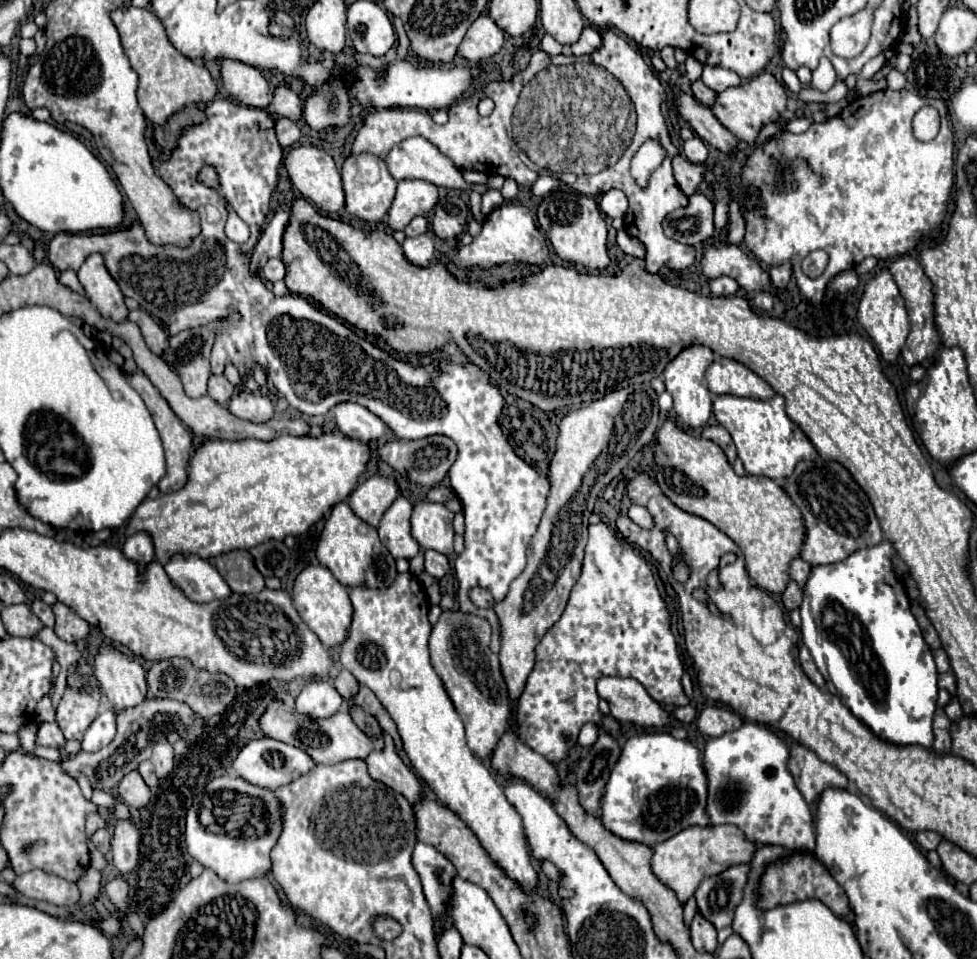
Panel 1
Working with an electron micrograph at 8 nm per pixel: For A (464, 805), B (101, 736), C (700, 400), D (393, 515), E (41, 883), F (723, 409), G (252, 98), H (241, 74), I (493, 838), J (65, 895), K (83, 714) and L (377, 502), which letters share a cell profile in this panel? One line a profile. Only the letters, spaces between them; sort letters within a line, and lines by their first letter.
A I
B
C
D
E J
F
G H
K
L

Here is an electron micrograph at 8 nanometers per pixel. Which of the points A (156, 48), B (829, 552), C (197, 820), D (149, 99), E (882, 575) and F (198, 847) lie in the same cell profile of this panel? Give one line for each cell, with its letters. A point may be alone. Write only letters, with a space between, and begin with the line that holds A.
A D
B
C F
E

